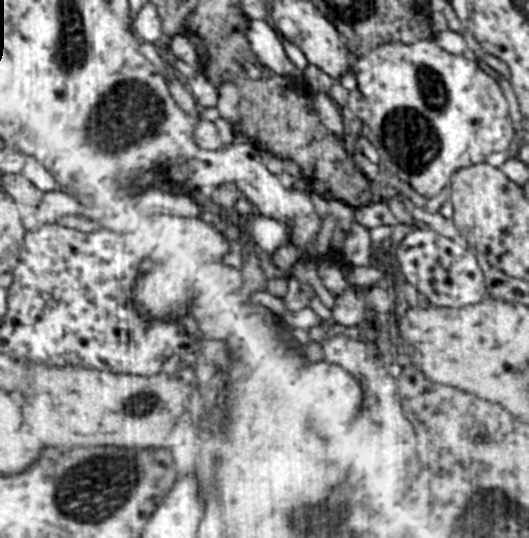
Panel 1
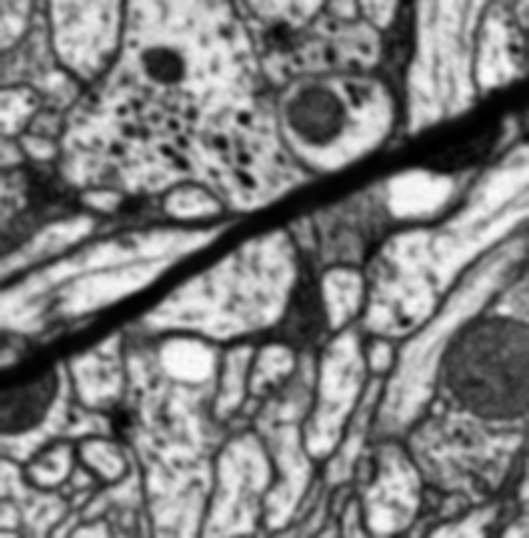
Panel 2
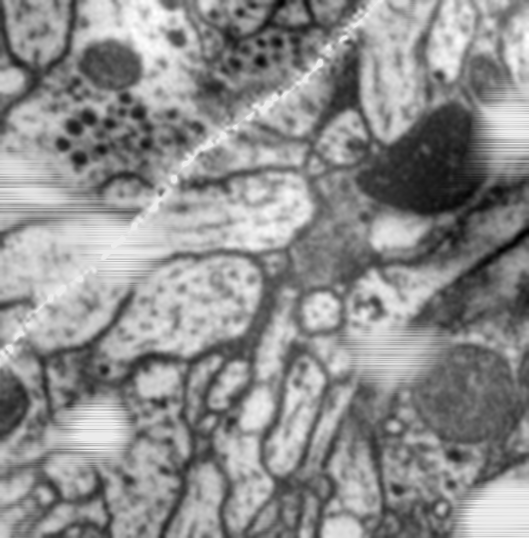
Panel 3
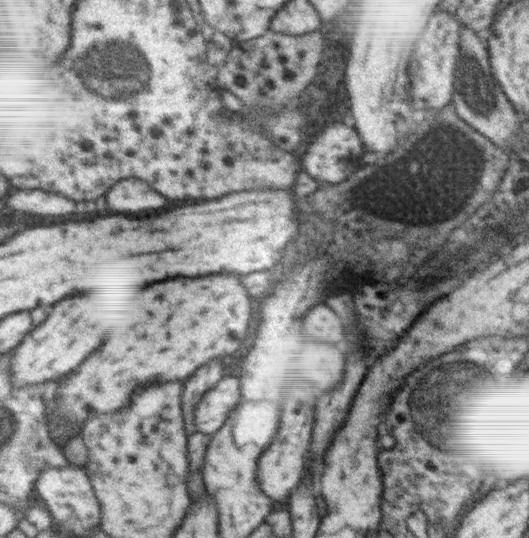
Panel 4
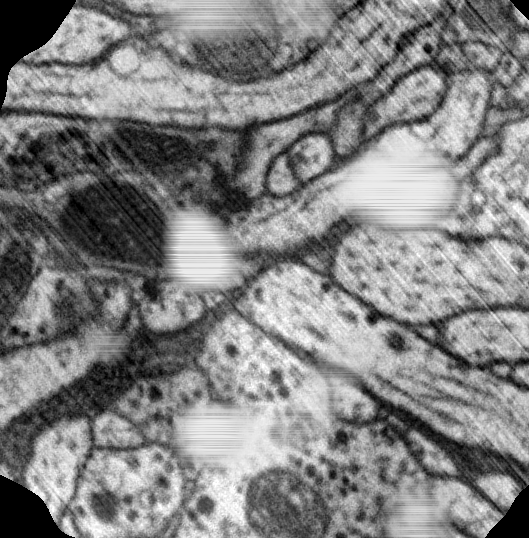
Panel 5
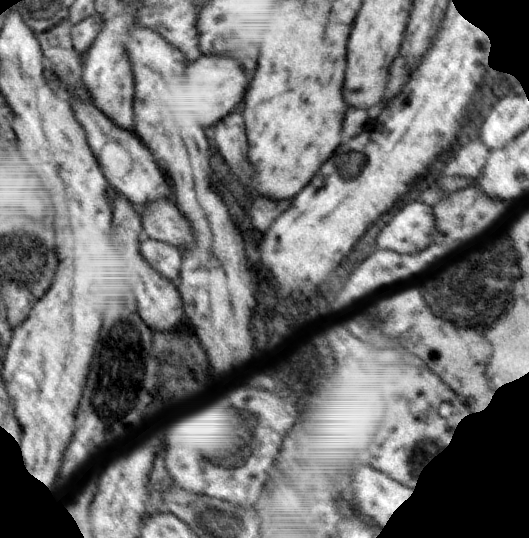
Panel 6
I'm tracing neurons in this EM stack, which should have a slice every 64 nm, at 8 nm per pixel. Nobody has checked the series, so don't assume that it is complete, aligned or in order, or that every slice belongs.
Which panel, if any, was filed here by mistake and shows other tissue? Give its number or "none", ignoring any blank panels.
1

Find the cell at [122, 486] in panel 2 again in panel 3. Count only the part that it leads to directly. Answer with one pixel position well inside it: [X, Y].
[92, 511]

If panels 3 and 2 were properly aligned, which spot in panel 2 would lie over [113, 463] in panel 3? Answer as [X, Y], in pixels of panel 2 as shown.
[148, 449]

